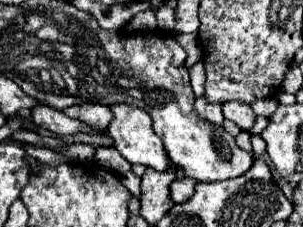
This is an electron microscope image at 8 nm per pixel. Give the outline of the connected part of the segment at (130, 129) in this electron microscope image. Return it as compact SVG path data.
M116 104L116 106L112 106L112 112L114 112L114 120L112 120L112 126L108 126L108 134L114 138L116 150L118 150L130 164L142 164L142 166L154 168L154 170L158 170L158 172L176 168L176 180L182 180L182 178L184 178L182 168L176 166L174 162L170 162L168 154L166 154L166 150L164 150L162 140L160 140L160 138L156 136L156 132L152 130L152 118L150 118L144 110L134 108L134 106L128 106L128 104Z

